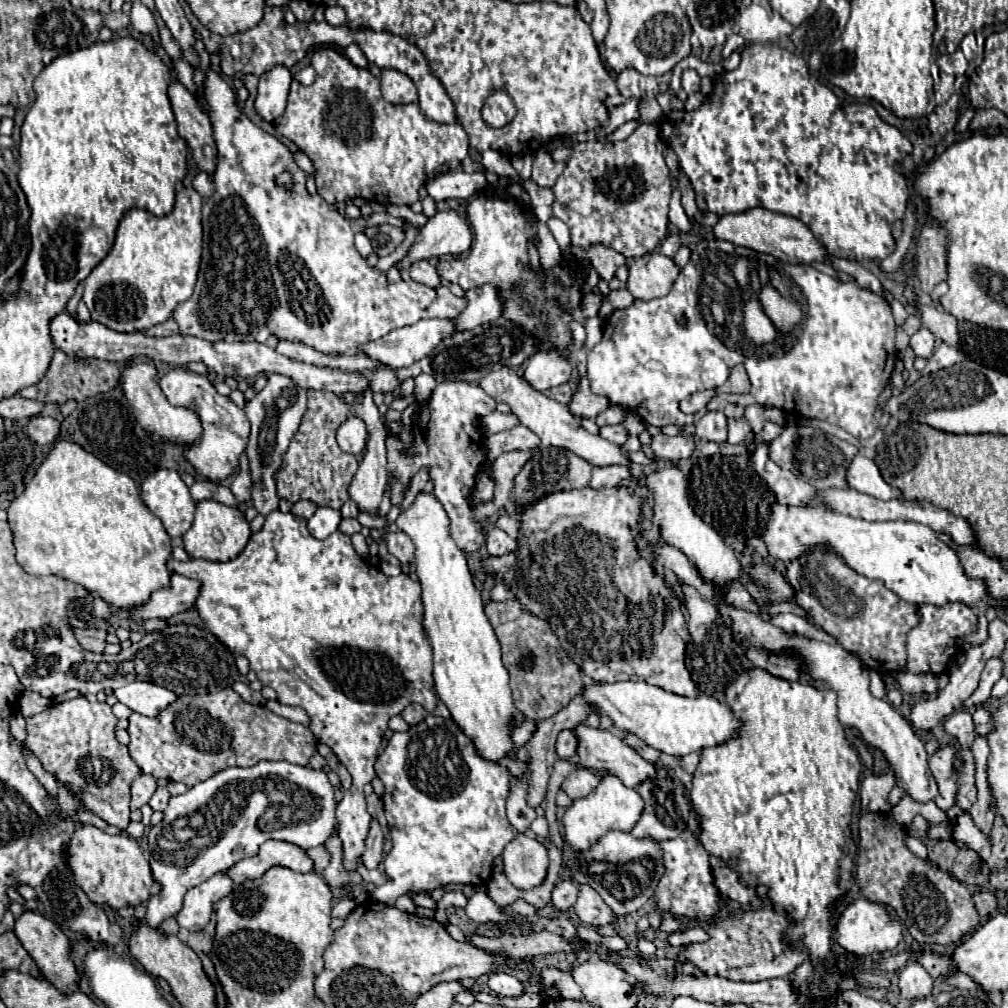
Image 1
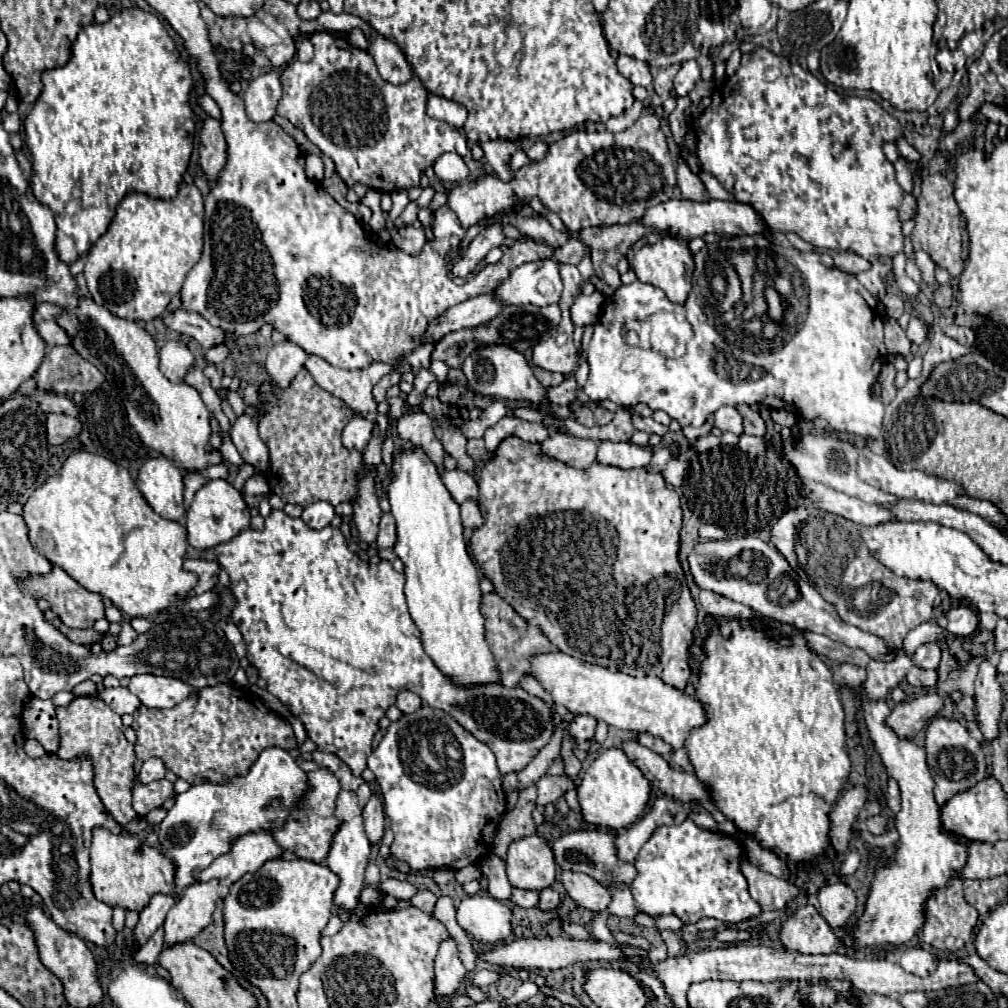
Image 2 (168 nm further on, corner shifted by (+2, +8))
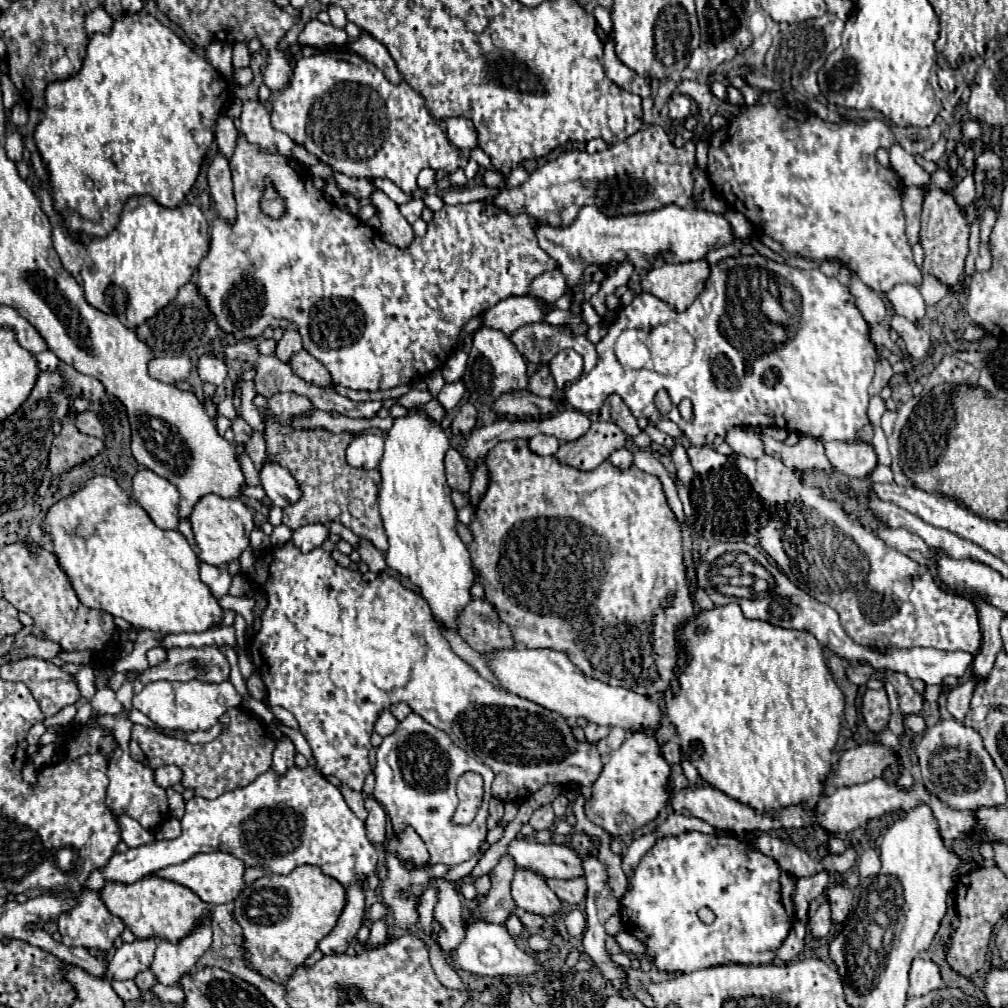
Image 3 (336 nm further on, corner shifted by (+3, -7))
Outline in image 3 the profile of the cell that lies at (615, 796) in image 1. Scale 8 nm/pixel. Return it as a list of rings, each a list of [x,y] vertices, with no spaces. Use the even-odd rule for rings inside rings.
[[[642,731],[632,733],[620,749],[612,753],[600,777],[594,781],[592,797],[584,803],[586,817],[606,829],[612,837],[634,833],[638,827],[656,819],[666,805],[668,793],[664,791],[664,783],[668,783],[668,775],[670,765],[660,757],[656,739]]]

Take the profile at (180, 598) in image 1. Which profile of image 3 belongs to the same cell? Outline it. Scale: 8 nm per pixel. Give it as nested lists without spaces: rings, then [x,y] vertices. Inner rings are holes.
[[[200,563],[200,581],[210,587],[214,597],[224,597],[224,595],[228,595],[232,577],[226,571],[226,567],[214,567],[214,565]]]

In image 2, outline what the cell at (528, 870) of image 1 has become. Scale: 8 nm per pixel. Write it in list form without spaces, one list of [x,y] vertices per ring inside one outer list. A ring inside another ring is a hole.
[[[525,836],[509,846],[507,876],[511,886],[541,892],[555,882],[555,860],[547,840],[541,836]]]

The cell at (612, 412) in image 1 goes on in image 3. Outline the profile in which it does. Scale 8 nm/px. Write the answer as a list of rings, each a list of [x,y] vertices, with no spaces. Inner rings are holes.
[[[592,423],[590,431],[572,443],[562,443],[554,455],[562,465],[576,467],[580,471],[596,469],[606,457],[626,445],[626,435],[614,423]]]

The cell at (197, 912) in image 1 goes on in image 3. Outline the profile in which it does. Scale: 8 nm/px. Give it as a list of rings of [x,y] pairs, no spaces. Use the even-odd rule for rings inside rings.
[[[200,919],[200,923],[178,943],[170,943],[162,939],[158,943],[154,961],[150,965],[158,983],[162,985],[178,985],[180,975],[190,973],[196,961],[212,943],[210,919]]]

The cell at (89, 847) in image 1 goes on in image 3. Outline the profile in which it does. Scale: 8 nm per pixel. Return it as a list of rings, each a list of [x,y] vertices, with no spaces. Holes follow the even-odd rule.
[[[146,875],[136,883],[108,883],[108,887],[100,891],[100,899],[138,939],[158,937],[176,943],[188,935],[202,917],[208,917],[208,905],[196,893],[158,875]]]

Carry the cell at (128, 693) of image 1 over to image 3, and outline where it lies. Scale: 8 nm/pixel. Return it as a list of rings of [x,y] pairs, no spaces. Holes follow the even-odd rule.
[[[156,681],[156,683],[148,683],[132,699],[132,707],[142,711],[158,727],[180,729],[180,731],[206,731],[218,723],[218,717],[226,709],[238,707],[240,703],[242,703],[242,697],[236,693],[236,689],[230,681],[224,681],[218,685],[200,683],[200,681],[188,681],[188,683]]]

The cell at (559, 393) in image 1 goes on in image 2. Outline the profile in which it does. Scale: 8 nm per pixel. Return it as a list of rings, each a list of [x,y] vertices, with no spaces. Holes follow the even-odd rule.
[[[533,368],[537,380],[543,384],[543,386],[557,386],[563,382],[563,376],[561,374],[553,374],[553,372],[547,372],[543,368]]]

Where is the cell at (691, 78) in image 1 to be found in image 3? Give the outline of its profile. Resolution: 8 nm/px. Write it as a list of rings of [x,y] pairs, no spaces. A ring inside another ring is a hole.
[[[674,93],[668,101],[668,115],[670,119],[684,119],[690,113],[690,97],[682,95],[682,93]]]

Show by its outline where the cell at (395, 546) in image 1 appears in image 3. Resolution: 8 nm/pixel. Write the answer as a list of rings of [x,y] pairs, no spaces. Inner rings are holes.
[[[274,393],[266,399],[268,413],[262,417],[264,421],[264,439],[266,439],[266,455],[272,463],[280,463],[288,467],[292,477],[298,481],[302,497],[284,507],[282,523],[290,529],[298,529],[306,523],[332,523],[334,519],[354,531],[358,537],[370,539],[378,551],[388,549],[388,537],[384,535],[382,519],[378,513],[378,491],[380,491],[380,473],[354,469],[346,463],[344,453],[346,447],[356,439],[358,433],[342,431],[330,433],[324,427],[292,427],[290,419],[300,415],[310,415],[314,405],[308,397],[296,393]],[[360,499],[364,505],[364,513],[354,517],[350,513],[350,501]]]

